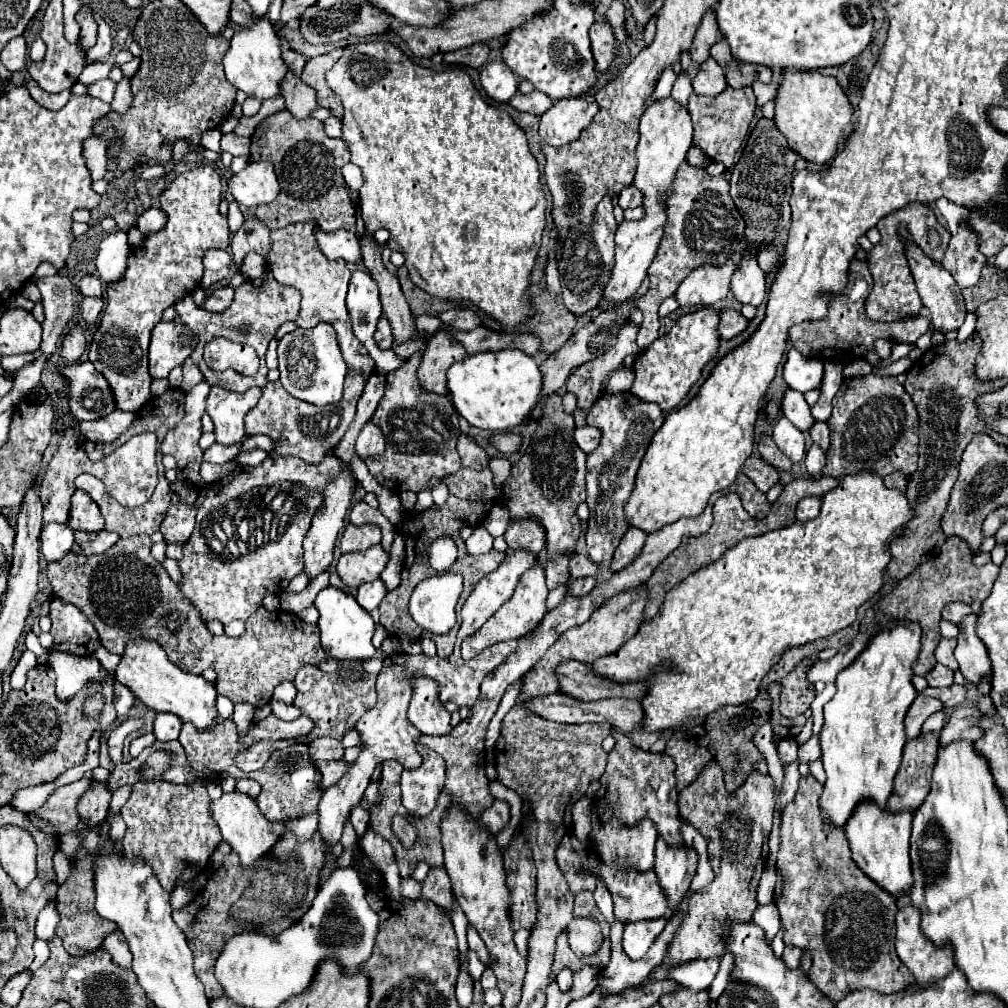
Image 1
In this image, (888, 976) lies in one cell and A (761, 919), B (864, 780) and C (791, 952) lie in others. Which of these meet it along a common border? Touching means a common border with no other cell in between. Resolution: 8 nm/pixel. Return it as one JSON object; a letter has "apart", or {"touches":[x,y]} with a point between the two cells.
{"A":{"touches":[778,914]},"B":{"touches":[818,804]},"C":{"touches":[794,945]}}

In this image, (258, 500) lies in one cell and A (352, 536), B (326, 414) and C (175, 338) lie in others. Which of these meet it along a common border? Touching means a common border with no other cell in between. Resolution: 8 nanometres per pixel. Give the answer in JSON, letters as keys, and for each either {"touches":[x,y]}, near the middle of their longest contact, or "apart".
{"A":"apart","B":{"touches":[300,458]},"C":"apart"}

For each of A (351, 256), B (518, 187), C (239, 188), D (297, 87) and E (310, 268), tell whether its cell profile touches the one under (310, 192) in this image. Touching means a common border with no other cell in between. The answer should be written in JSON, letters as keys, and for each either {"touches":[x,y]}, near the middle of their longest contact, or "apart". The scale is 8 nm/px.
{"A":{"touches":[348,230]},"B":{"touches":[359,212]},"C":{"touches":[275,175]},"D":{"touches":[295,116]},"E":{"touches":[296,223]}}

